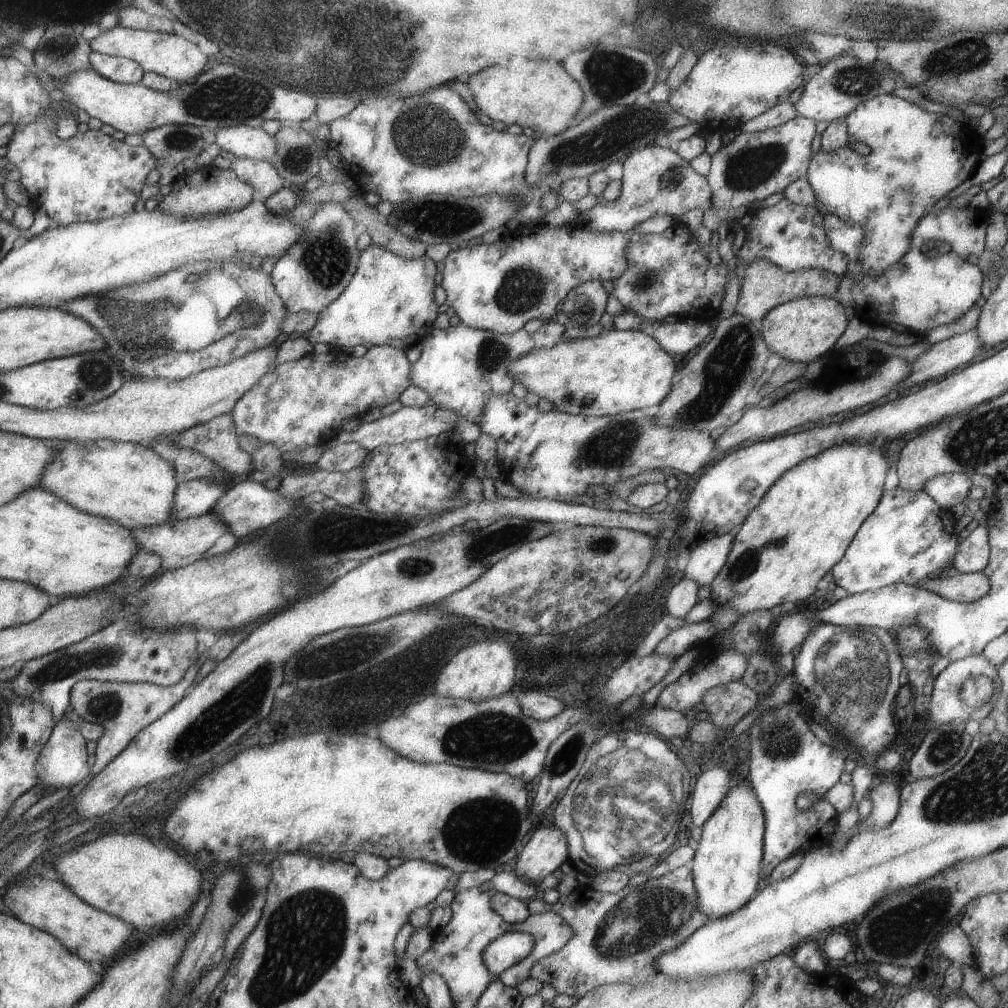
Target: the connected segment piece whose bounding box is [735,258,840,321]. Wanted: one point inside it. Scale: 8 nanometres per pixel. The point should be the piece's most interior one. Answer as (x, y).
(765, 286)

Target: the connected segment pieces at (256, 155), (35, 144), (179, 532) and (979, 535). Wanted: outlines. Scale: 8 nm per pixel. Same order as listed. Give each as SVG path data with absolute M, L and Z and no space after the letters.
M240 125L214 132L215 143L221 150L232 152L236 157L268 161L272 160L276 154L275 137L262 128Z
M46 108L44 114L34 124L20 124L20 126L15 126L15 128L14 138L12 138L12 142L8 145L9 150L5 155L10 162L10 167L13 169L12 175L20 180L23 188L26 188L29 198L32 198L32 202L36 202L40 208L44 208L51 220L54 220L60 226L68 226L68 224L76 224L77 222L100 222L100 220L108 220L108 218L114 218L114 216L128 216L132 214L134 212L134 206L136 206L136 202L140 198L140 191L144 188L144 184L146 184L146 176L158 164L155 156L146 148L146 145L128 145L123 140L117 141L114 137L105 135L100 129L88 129L85 133L78 131L70 138L61 139L56 134L56 114L54 114L52 108Z
M206 513L197 517L190 517L184 520L168 520L160 526L144 526L144 528L130 529L138 550L152 552L158 554L161 560L168 558L172 555L181 558L188 558L188 556L202 556L205 552L210 551L210 548L215 545L216 540L220 536L224 536L228 532L228 526L216 516L216 514Z
M987 521L982 522L960 542L953 564L960 574L983 572L990 560Z

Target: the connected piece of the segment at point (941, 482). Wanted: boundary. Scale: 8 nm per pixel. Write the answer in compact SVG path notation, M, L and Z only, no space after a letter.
M946 473L927 480L924 491L942 508L950 509L959 502L967 501L972 484L970 474Z

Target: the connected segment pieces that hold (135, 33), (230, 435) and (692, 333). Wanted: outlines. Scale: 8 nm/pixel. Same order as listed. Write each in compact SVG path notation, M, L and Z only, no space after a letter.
M116 26L108 32L103 32L89 43L93 51L129 58L138 62L145 72L156 73L170 80L177 80L179 84L189 83L199 74L202 74L206 70L206 62L208 62L206 54L194 42L173 32L168 34Z
M224 412L224 414L220 414L212 420L202 423L202 425L196 425L184 432L175 434L172 440L180 448L196 450L200 454L204 454L206 458L214 460L218 466L225 469L235 479L246 478L250 472L255 471L251 454L238 444L238 434L234 418L232 418L232 412Z
M679 320L672 324L657 324L656 330L651 334L668 354L687 354L700 346L710 335L714 328L702 321Z

